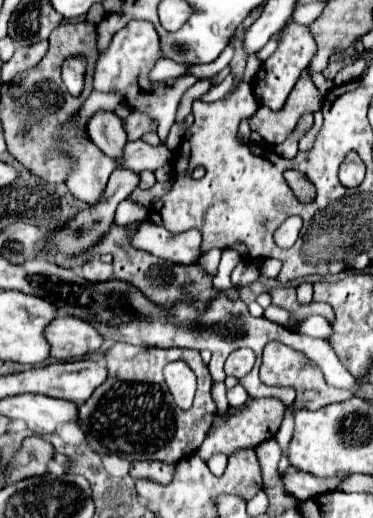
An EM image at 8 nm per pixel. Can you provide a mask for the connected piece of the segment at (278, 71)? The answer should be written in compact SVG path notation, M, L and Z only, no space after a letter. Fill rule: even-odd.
M291 21L279 33L279 45L277 45L275 53L261 63L259 73L252 82L253 91L259 104L274 111L281 109L283 103L287 101L297 77L309 67L309 61L313 59L315 51L317 51L317 43L311 35L311 29L307 25L299 25L299 23Z

